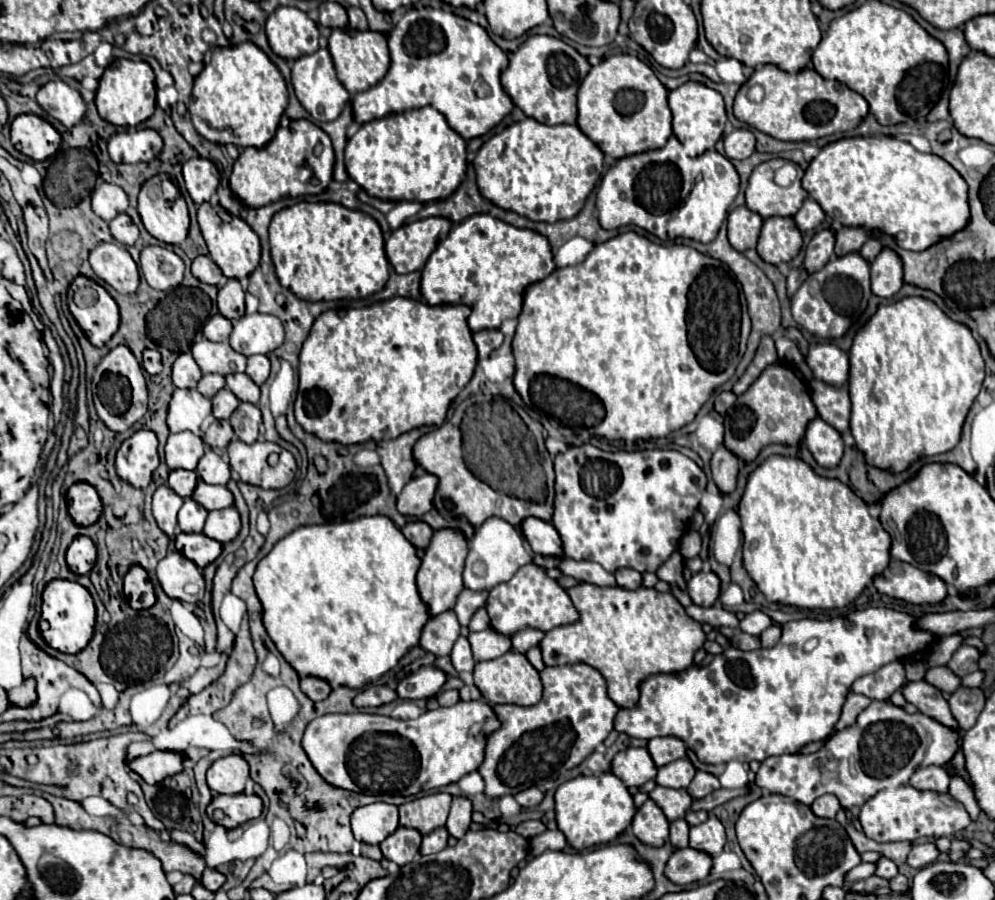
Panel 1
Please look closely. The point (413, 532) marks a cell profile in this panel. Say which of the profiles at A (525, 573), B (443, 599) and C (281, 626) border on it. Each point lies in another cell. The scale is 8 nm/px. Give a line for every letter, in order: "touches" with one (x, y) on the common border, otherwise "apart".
A: apart
B: touches (430, 540)
C: touches (407, 538)

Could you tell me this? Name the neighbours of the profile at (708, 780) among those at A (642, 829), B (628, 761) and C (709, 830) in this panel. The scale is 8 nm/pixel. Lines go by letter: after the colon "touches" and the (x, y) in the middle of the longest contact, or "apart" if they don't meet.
A: apart
B: apart
C: apart

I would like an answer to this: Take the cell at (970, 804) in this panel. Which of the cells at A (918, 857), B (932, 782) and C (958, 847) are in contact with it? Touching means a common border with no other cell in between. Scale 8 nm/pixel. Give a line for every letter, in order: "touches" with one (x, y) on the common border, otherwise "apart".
A: apart
B: touches (949, 781)
C: apart

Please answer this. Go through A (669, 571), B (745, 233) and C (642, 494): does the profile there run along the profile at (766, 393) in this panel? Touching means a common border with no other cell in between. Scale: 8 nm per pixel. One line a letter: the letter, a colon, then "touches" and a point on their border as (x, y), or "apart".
A: apart
B: apart
C: apart

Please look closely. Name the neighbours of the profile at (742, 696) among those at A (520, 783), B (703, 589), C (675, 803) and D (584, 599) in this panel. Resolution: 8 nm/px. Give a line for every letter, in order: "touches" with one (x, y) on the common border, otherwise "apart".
A: touches (614, 717)
B: apart
C: apart
D: touches (651, 676)

